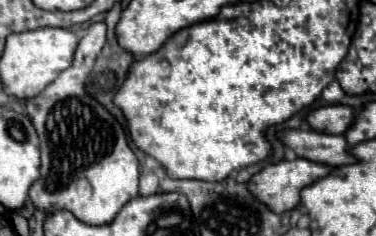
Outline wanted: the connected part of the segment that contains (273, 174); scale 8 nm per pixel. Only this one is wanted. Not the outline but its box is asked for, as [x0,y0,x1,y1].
[249,158,331,214]

